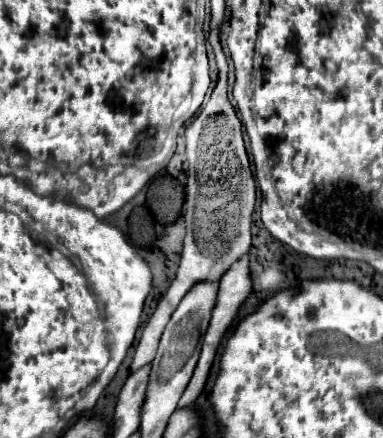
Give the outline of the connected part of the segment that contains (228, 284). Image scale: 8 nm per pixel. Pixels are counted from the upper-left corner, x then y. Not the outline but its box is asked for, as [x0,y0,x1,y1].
[178,257,252,409]

